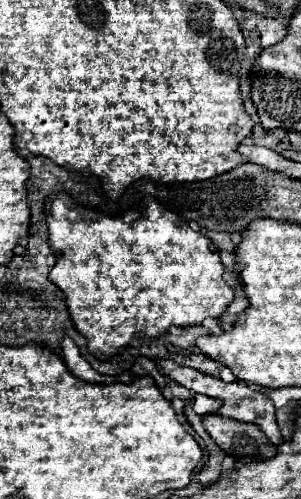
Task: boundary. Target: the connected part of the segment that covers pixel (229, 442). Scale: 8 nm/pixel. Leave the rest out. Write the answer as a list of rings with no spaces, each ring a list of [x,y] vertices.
[[[206,414],[202,416],[202,422],[206,432],[214,438],[214,442],[240,464],[264,460],[276,454],[276,446],[272,446],[272,442],[256,424],[232,420],[220,414]]]

